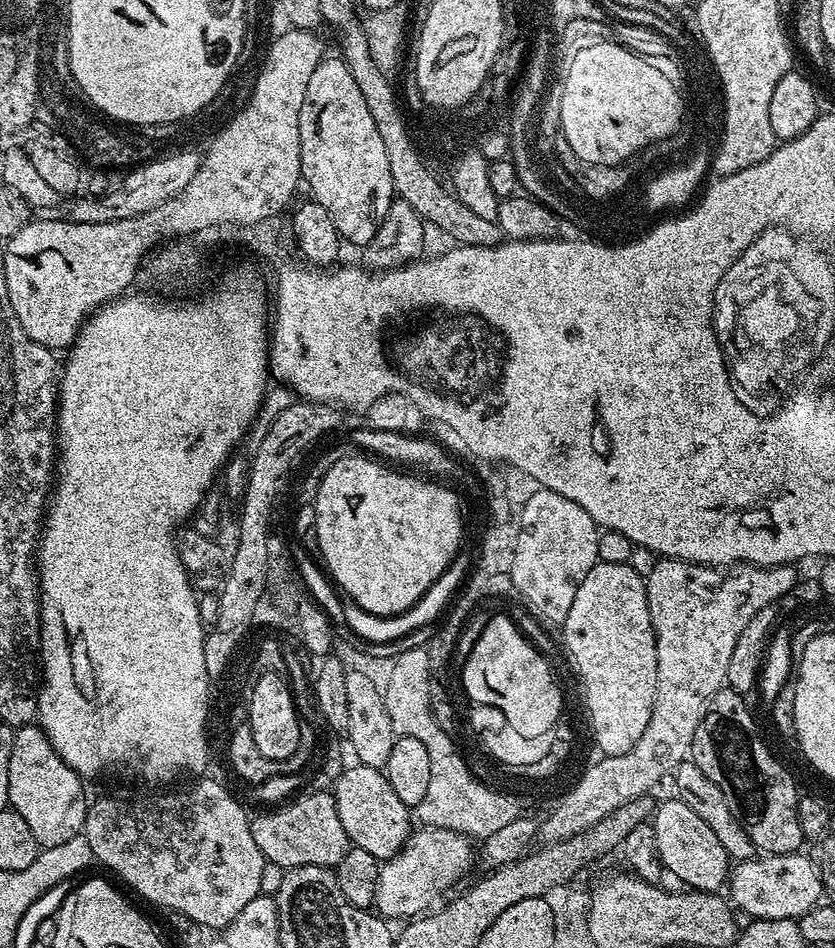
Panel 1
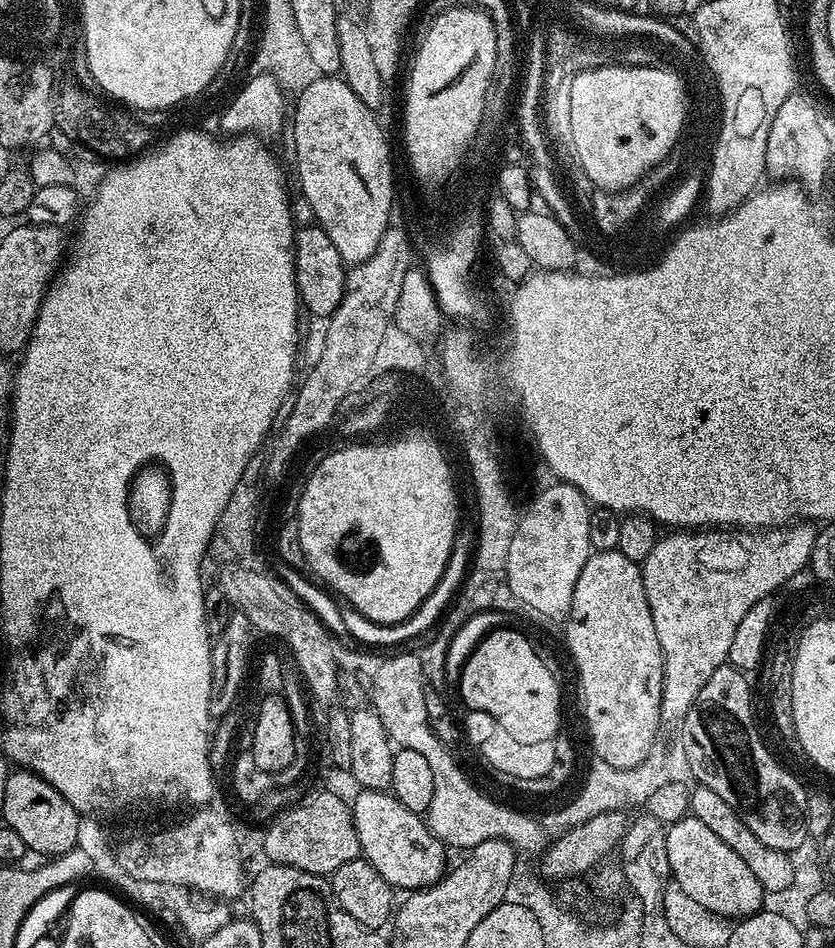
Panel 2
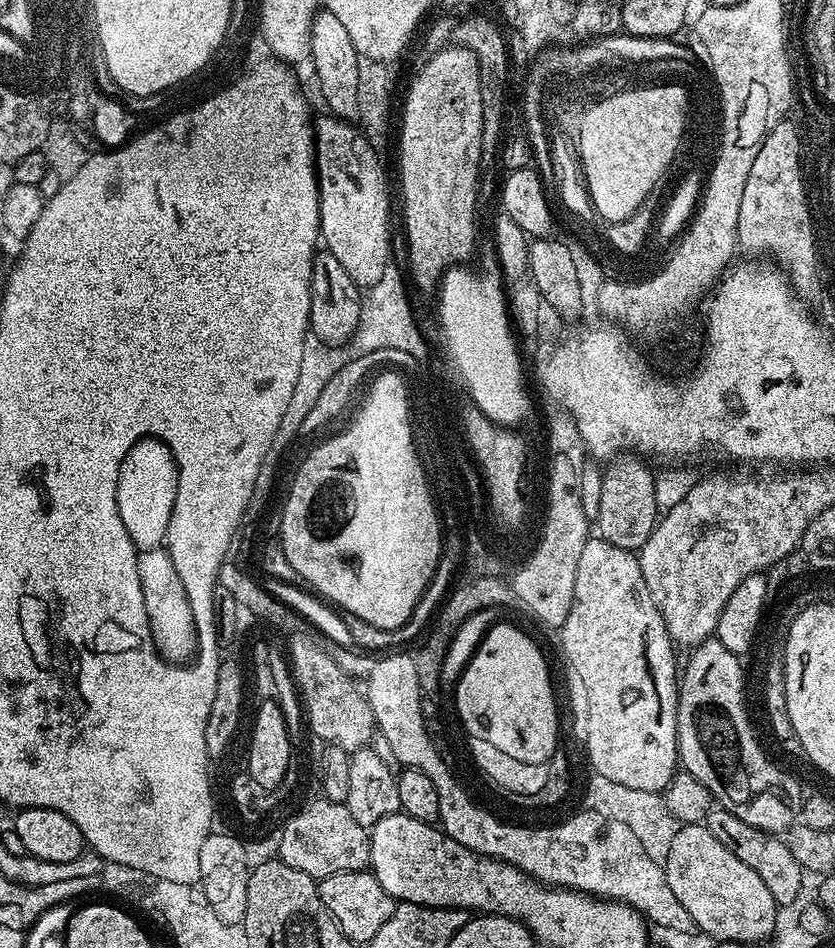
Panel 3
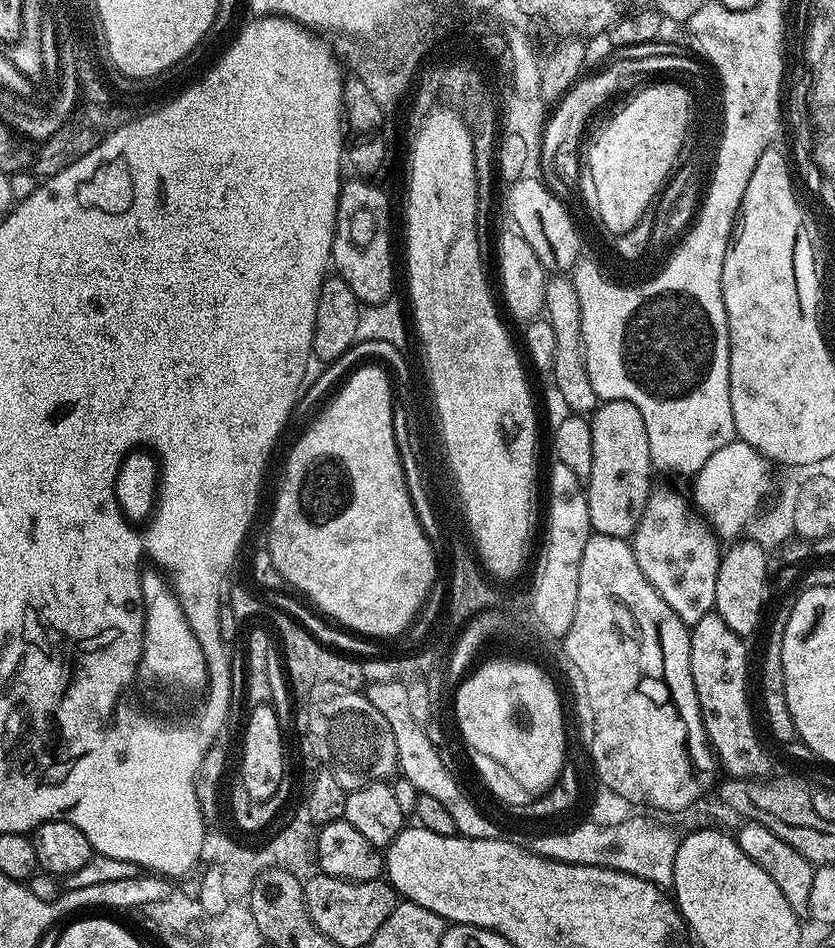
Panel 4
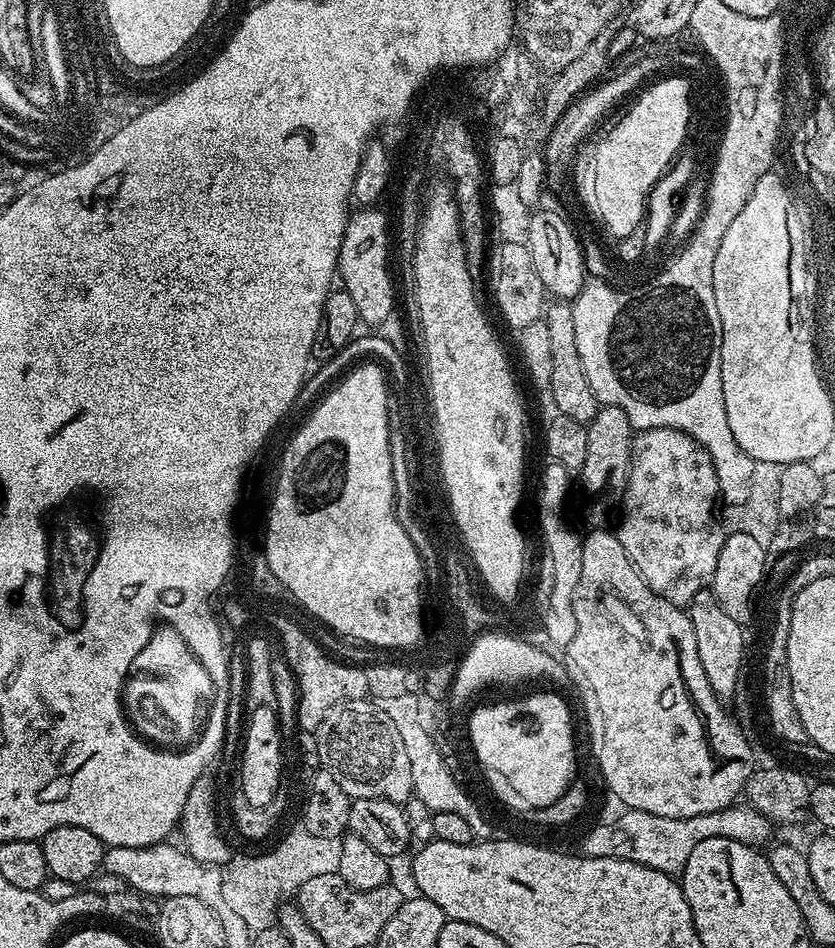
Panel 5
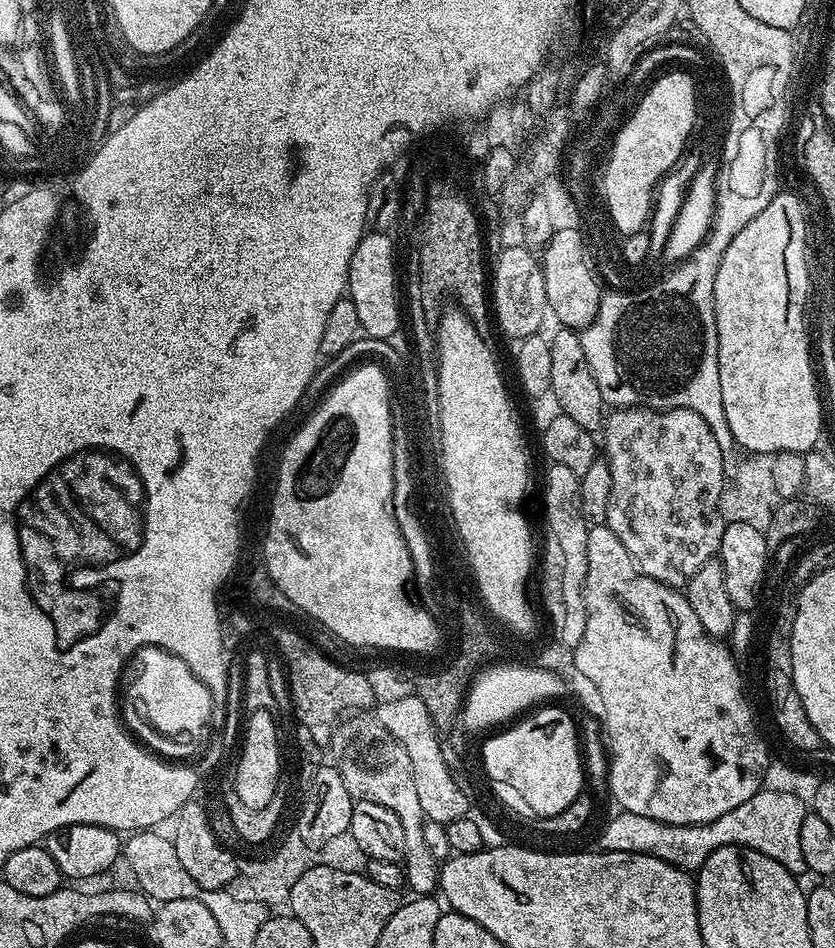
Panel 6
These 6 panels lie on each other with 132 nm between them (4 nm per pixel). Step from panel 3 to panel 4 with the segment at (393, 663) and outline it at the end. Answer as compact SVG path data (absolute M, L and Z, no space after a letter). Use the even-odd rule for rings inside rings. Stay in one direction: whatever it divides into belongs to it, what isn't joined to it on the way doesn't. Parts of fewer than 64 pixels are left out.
M369 683L366 695L370 702L374 702L382 718L390 722L390 730L394 730L394 746L398 746L399 775L409 779L419 794L430 794L430 798L442 802L442 806L446 806L446 810L450 813L450 818L454 818L454 826L459 835L488 840L488 834L492 833L492 828L476 815L475 808L472 808L468 800L457 792L456 785L452 783L452 777L445 772L443 765L436 759L435 752L432 752L427 740L421 736L420 729L413 724L412 716L409 716L408 700L405 699L402 691L395 686L386 686L384 683ZM631 818L618 826L602 826L598 822L587 822L569 832L548 832L548 839L539 840L538 853L547 860L561 860L567 864L585 864L634 874L646 882L665 890L671 889L674 878L674 858L677 837L672 837L664 828L655 828L644 820Z

